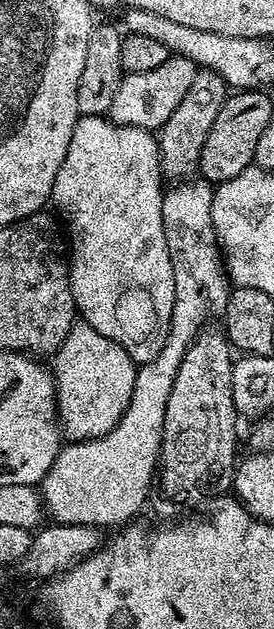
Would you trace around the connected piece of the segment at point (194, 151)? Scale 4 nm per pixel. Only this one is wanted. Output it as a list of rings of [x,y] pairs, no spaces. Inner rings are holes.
[[[203,68],[198,70],[183,101],[176,106],[172,118],[168,118],[168,122],[162,125],[158,136],[162,172],[167,179],[180,180],[197,171],[204,141],[227,95],[228,85],[221,74]]]

